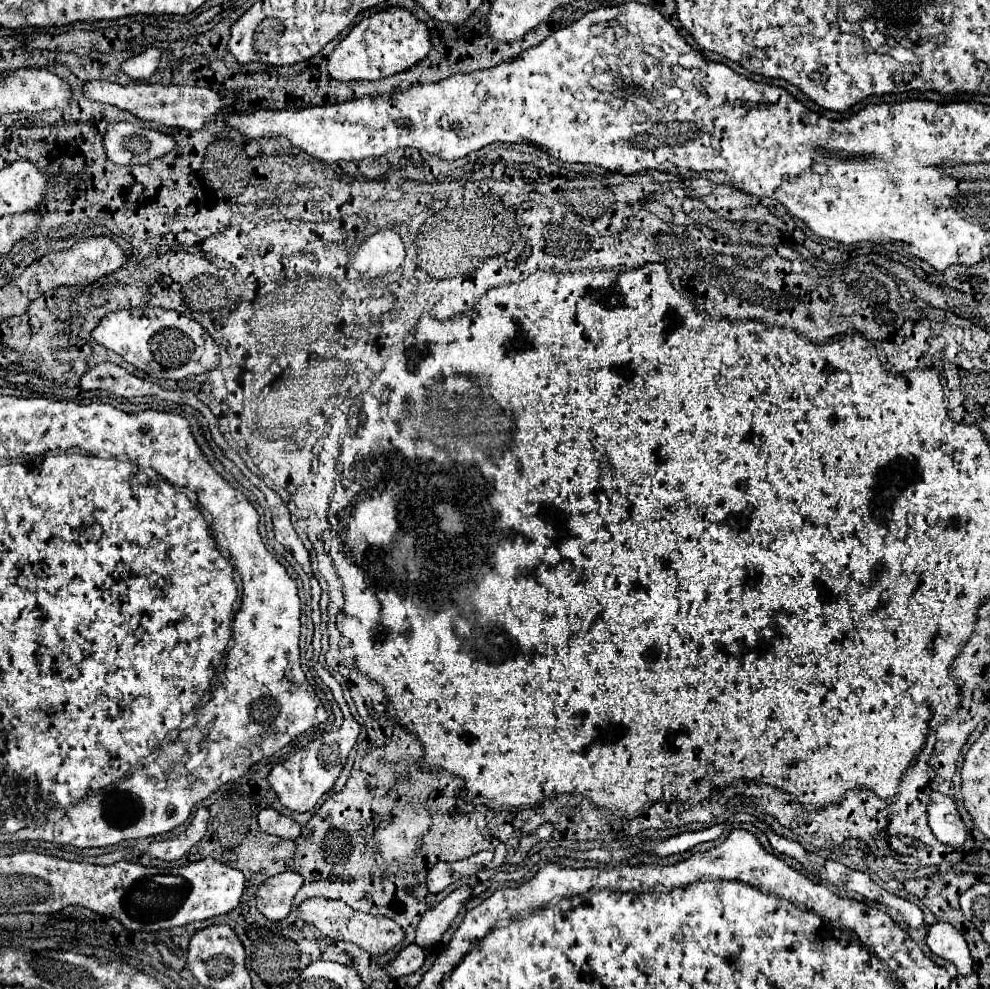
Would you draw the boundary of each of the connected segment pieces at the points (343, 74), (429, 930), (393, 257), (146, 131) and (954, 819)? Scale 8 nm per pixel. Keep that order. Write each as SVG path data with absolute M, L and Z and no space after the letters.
M387 8L369 18L363 18L351 32L335 46L327 62L327 72L339 82L349 80L379 80L409 70L423 60L431 50L427 26L403 8Z
M479 884L475 888L469 888L469 886L459 886L457 890L453 890L443 902L439 902L437 906L433 906L431 910L425 912L425 916L421 918L419 922L419 928L417 928L417 936L415 936L415 944L421 946L421 948L429 948L429 946L435 946L443 932L449 928L449 924L453 922L453 918L457 916L457 912L463 908L463 904L475 896L477 892L483 892L487 890L489 884Z
M379 230L369 236L349 258L351 266L367 280L399 272L405 248L401 236L393 230Z
M119 122L107 130L103 146L115 164L133 166L147 164L149 160L175 150L177 140L143 124Z
M935 792L927 814L929 814L929 826L931 826L933 834L943 844L959 848L965 842L967 826L963 824L953 798Z

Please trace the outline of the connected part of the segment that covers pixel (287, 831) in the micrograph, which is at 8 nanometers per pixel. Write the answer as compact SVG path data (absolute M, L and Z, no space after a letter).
M263 808L259 812L259 826L267 834L289 838L289 840L295 840L301 834L301 826L293 818L283 816L273 808Z

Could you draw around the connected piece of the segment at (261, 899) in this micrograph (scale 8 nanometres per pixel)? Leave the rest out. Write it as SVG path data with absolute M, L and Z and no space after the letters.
M283 872L269 878L257 890L257 910L269 920L283 920L293 910L293 898L303 886L303 878L295 872Z

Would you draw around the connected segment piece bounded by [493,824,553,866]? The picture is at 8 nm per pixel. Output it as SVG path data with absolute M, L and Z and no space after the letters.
M543 824L537 832L529 834L529 836L521 836L521 838L513 838L507 840L505 844L499 844L495 848L495 860L493 866L501 866L501 864L521 864L527 856L527 852L541 840L549 838L553 834L553 826L551 824Z

